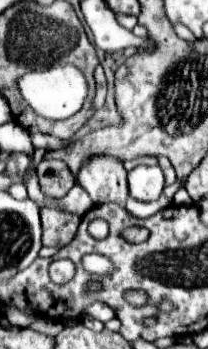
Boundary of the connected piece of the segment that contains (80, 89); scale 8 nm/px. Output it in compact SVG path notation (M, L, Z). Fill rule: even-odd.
M60 64L42 71L28 71L16 83L20 95L32 105L32 109L46 119L68 119L72 117L86 99L86 79L80 69L73 64Z

